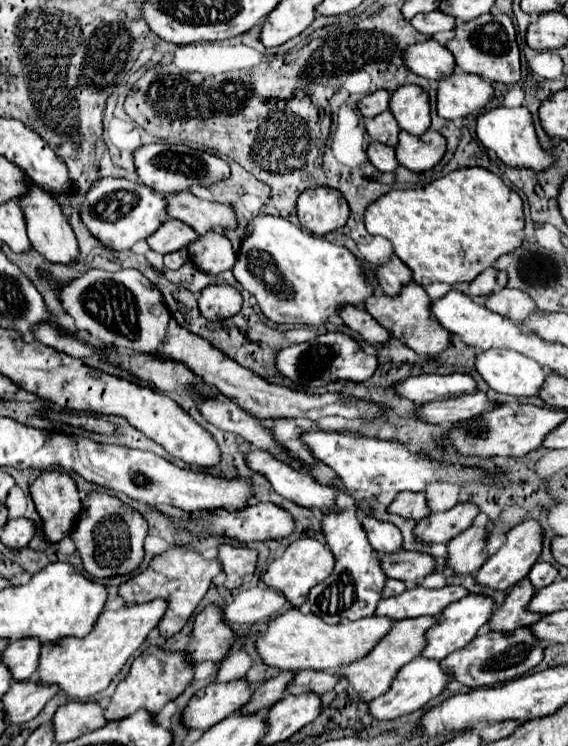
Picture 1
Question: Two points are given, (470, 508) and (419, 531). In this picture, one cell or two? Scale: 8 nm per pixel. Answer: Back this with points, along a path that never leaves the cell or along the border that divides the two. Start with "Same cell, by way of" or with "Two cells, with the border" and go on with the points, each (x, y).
Same cell, by way of (420, 533)

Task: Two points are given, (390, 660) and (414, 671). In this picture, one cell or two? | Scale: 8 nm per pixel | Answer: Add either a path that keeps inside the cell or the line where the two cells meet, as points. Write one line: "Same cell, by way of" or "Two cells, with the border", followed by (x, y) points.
Two cells, with the border (368, 704), (372, 699), (385, 695), (400, 669), (405, 667), (406, 663), (409, 663), (412, 659), (420, 656)

